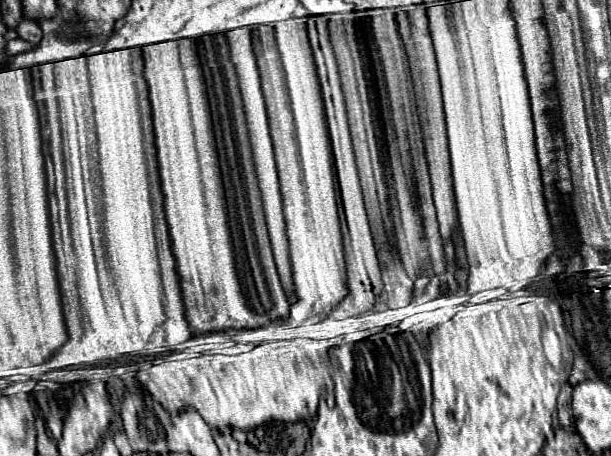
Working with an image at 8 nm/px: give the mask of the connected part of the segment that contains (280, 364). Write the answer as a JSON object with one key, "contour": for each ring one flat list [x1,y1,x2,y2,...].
{"contour":[[313,339,269,341,257,345,249,353,241,355,201,355,185,361,163,361,149,369,137,371,135,379,143,391,147,391,157,403,171,415,183,413,187,407,197,411,211,429,219,431,253,431,267,421,307,421,317,415,317,403,323,389,323,377,315,359,319,343]]}

